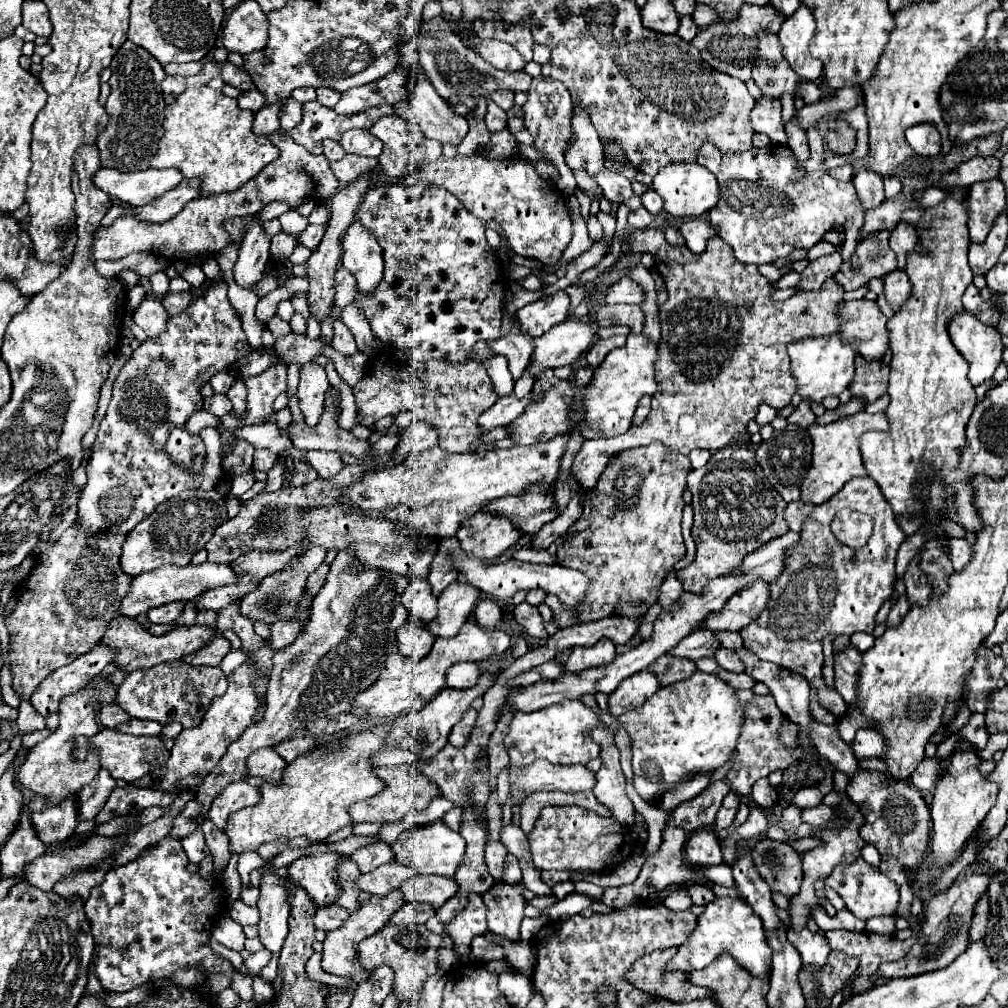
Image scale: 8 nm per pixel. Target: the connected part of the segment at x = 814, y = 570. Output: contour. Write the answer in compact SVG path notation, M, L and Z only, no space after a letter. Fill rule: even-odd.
M857 477L849 480L831 500L813 508L799 536L799 542L787 548L781 576L769 584L769 602L765 610L739 634L745 640L743 646L759 660L773 662L803 676L809 686L817 690L819 704L839 718L845 714L847 704L837 692L825 686L821 674L821 638L827 632L847 636L855 632L873 632L879 608L889 596L893 596L897 548L905 540L905 534L897 526L895 514L881 496L881 490L873 478ZM843 508L865 512L873 518L873 534L867 546L851 550L835 540L831 520L835 512Z

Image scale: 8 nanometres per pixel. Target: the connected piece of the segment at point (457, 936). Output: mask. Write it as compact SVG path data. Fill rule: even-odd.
M469 894L467 896L467 906L449 920L447 932L451 934L455 946L457 946L457 956L461 960L461 954L469 950L469 944L475 936L481 936L487 932L487 906L483 906L483 900L479 894Z

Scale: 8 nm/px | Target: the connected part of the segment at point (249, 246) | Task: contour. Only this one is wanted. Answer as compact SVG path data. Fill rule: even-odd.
M255 214L243 238L239 260L233 268L235 282L241 288L251 288L261 278L269 260L269 246L271 246L271 236L263 230L263 222L259 220L259 214Z

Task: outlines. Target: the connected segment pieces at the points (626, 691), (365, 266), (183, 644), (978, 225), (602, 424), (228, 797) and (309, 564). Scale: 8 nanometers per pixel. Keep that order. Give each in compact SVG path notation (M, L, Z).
M641 670L629 678L625 678L617 690L609 696L609 714L611 716L621 716L627 710L635 710L639 708L651 694L655 694L655 690L659 690L659 680L655 674Z
M355 220L343 234L341 248L341 266L355 276L357 292L361 296L373 294L383 278L383 252L375 238L371 238L361 222Z
M119 618L119 622L105 632L105 636L101 638L99 644L109 646L111 650L115 650L115 658L113 664L117 664L119 670L123 670L125 674L139 670L139 668L151 668L155 664L161 662L169 662L169 660L177 660L183 658L195 650L199 650L199 646L203 646L203 642L209 642L215 636L215 632L207 626L179 626L163 636L151 636L141 624L137 624L135 620L129 618Z
M999 178L987 180L987 182L977 182L971 186L969 194L969 236L971 242L983 242L993 226L993 220L1007 212L1005 206L1005 186Z
M629 334L623 348L615 348L611 350L611 354L607 354L607 358L595 368L593 380L589 382L581 398L581 420L577 426L585 438L613 438L625 434L631 428L637 402L645 394L653 396L657 390L653 370L655 358L657 346L651 344L643 334Z
M235 782L225 786L217 798L211 804L211 810L207 814L207 818L219 828L223 830L229 814L247 808L247 806L255 806L259 802L259 788L247 784L247 782Z
M309 544L309 550L299 560L295 560L287 570L263 578L263 582L259 582L259 586L241 600L239 614L253 622L265 622L267 626L271 626L273 622L279 622L279 620L295 620L297 612L299 612L299 600L303 596L305 580L325 560L325 554L327 554L327 550L323 550L321 546Z

